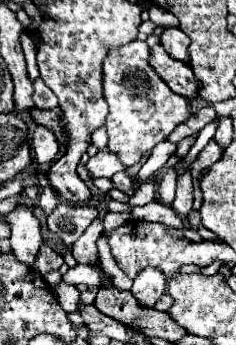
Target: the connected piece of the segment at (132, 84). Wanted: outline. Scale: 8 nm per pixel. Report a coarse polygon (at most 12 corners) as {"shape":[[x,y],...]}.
{"shape":[[149,46],[103,60],[109,150],[125,166],[189,114],[149,64]]}

